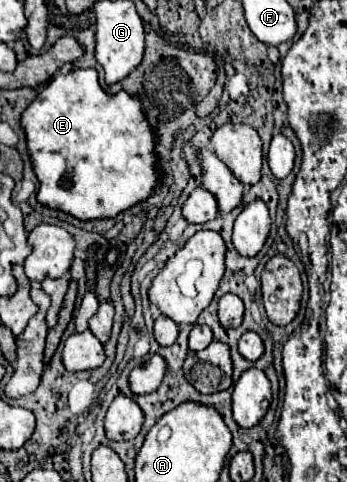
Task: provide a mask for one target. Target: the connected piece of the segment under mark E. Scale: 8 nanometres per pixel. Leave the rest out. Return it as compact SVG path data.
M71 69L69 73L53 77L45 91L23 111L21 125L39 179L37 201L41 205L59 209L77 219L109 219L149 199L161 185L161 169L157 167L155 153L157 133L141 107L141 97L127 91L107 93L99 85L97 69Z

